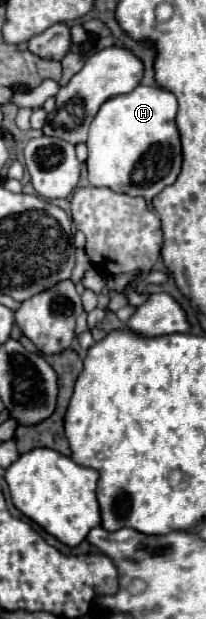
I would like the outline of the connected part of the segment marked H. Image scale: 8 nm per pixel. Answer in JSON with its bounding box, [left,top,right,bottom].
[86,85,182,201]

